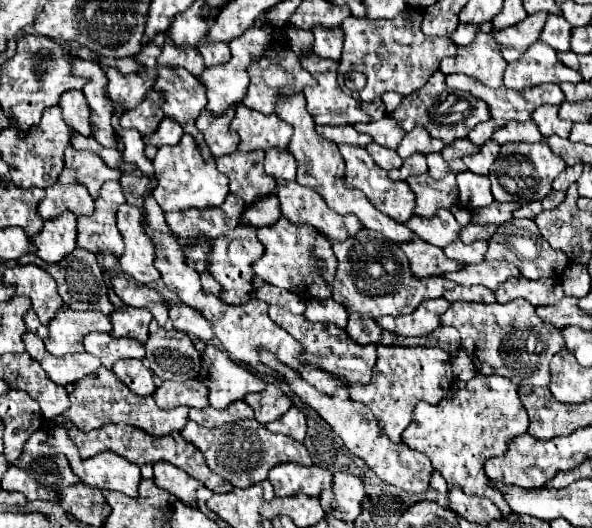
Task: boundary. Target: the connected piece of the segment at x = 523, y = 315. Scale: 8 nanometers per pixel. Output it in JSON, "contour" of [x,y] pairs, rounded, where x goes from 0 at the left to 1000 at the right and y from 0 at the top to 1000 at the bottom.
{"contour":[[[872,566],[855,578],[814,574],[764,574],[747,597],[747,616],[777,627],[777,650],[787,672],[801,684],[814,710],[848,710],[872,729],[929,729],[929,680],[953,661],[949,627],[905,597],[889,566]]]}

